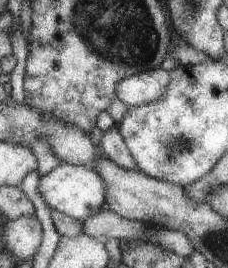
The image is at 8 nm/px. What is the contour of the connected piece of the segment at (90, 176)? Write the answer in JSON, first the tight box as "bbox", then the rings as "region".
{"bbox":[37,162,106,224],"region":[[[62,162],[49,174],[41,177],[37,184],[51,208],[71,215],[78,224],[83,224],[85,220],[98,215],[98,212],[105,208],[106,183],[94,167]]]}

